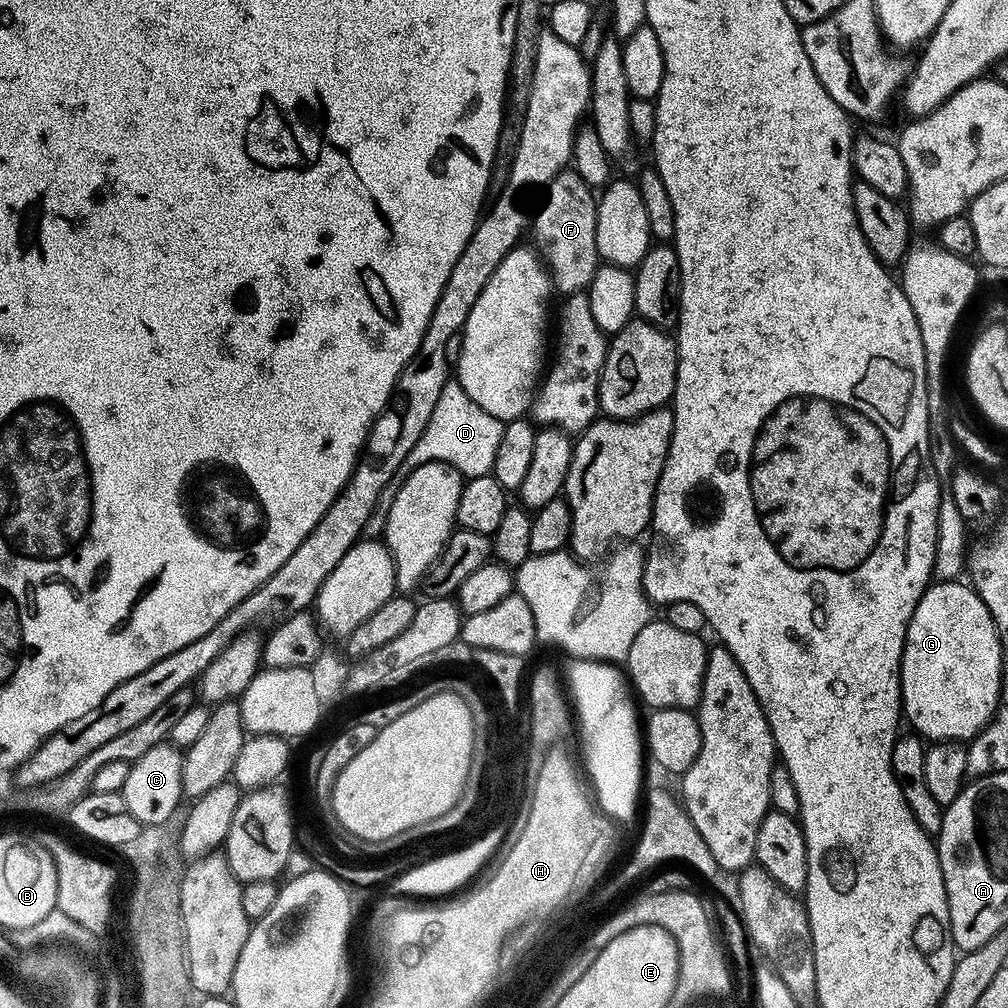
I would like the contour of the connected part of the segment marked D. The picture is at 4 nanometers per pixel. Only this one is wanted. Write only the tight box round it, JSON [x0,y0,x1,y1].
[403,382,504,480]

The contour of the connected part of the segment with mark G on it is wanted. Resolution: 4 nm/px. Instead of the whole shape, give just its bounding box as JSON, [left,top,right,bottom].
[900,582,1006,742]

